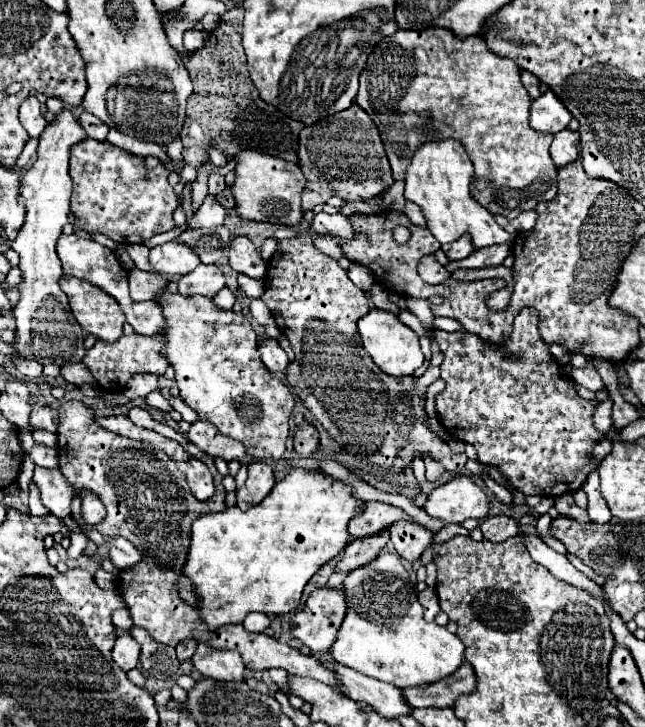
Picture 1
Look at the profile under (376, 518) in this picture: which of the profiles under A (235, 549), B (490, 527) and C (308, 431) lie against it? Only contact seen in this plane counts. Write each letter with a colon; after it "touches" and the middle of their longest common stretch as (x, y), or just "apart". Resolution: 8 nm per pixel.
A: touches (352, 518)
B: apart
C: apart

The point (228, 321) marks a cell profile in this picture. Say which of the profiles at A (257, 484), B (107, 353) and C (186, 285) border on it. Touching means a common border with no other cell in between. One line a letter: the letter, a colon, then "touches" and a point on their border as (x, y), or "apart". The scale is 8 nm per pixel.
A: touches (264, 461)
B: touches (164, 347)
C: touches (195, 295)

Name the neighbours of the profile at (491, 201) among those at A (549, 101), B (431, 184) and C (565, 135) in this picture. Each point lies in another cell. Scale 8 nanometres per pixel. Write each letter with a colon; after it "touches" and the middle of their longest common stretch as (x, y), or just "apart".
A: touches (533, 127)
B: touches (466, 153)
C: touches (550, 154)

